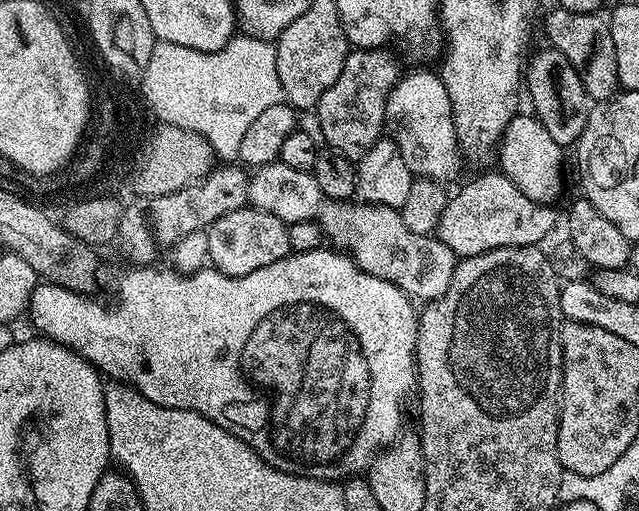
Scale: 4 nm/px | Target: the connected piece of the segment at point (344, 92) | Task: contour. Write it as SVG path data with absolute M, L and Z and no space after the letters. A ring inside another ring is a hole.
M364 48L348 52L341 75L322 94L315 108L321 133L332 150L341 152L352 161L361 159L386 128L386 99L400 80L401 71L396 59L386 48Z

